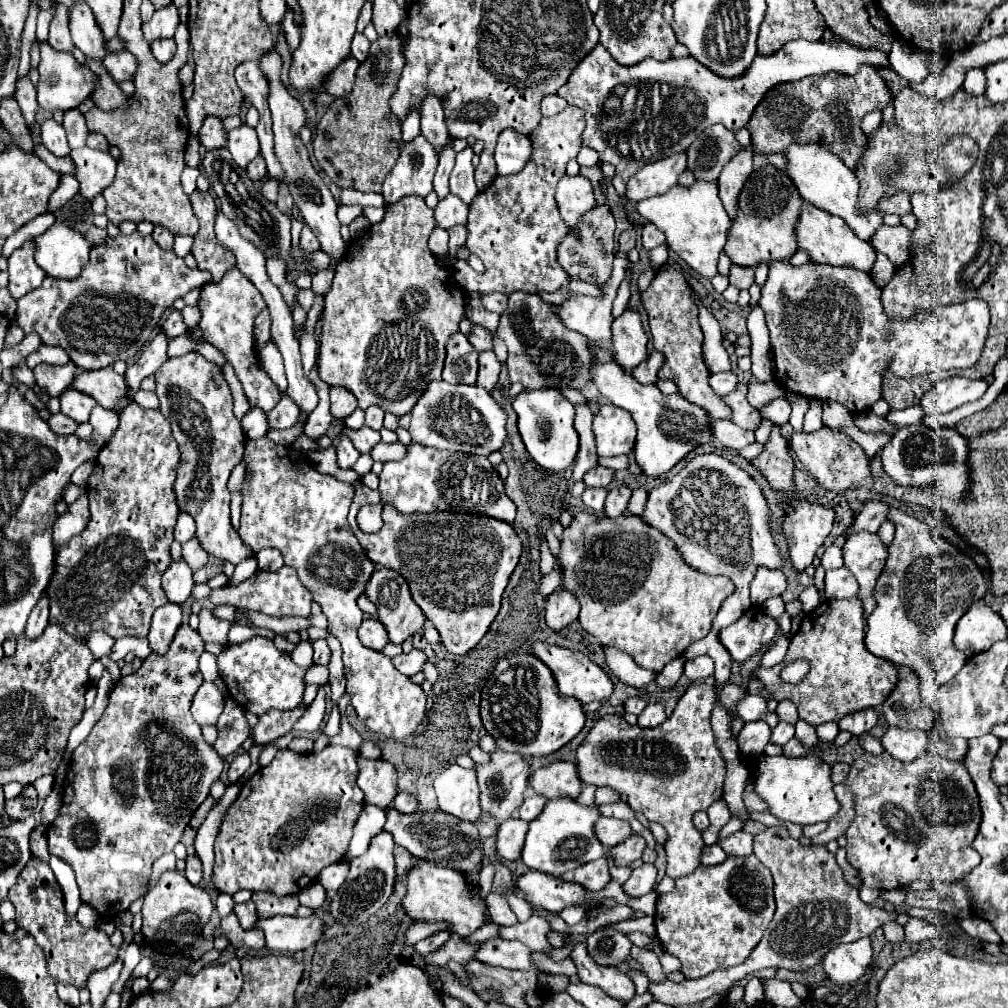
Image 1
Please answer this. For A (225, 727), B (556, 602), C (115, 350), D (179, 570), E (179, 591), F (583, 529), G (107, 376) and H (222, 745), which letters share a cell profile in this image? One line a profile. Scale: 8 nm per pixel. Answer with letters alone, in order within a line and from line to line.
A H
B
C
D E
F
G

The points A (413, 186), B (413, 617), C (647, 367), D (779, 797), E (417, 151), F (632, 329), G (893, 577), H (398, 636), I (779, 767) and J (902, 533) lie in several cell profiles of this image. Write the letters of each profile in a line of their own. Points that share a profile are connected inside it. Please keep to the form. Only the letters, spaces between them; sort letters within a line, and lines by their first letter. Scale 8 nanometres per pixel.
A E
B H
C
D I
F
G J

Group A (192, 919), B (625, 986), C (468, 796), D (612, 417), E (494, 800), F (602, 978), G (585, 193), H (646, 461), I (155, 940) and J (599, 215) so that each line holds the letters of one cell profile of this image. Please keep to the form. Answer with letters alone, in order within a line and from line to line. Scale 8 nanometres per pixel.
A I
B F
C
D
E
G
H
J

